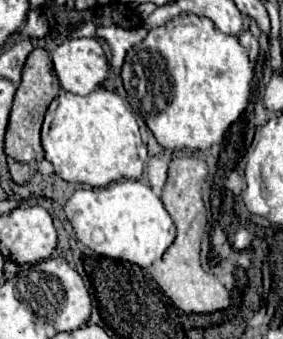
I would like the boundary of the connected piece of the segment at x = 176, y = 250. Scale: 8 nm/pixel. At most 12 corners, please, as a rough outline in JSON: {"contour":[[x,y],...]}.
{"contour":[[172,158],[162,204],[178,234],[152,266],[186,314],[230,306],[200,266],[204,160]]}

